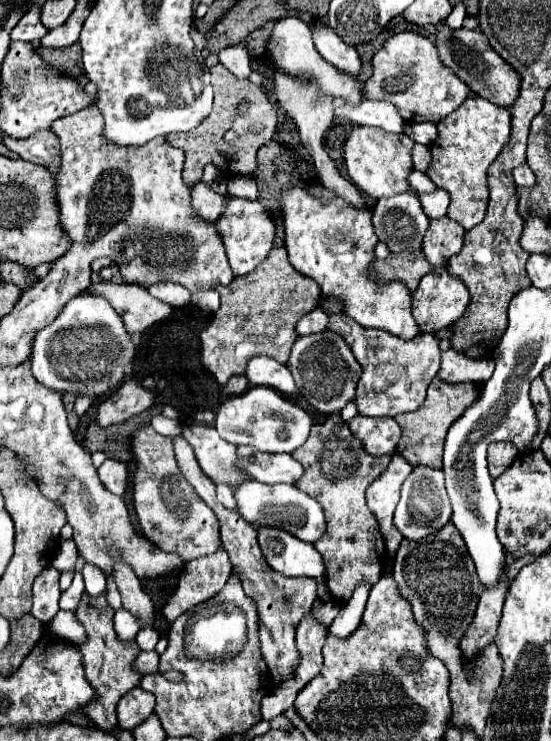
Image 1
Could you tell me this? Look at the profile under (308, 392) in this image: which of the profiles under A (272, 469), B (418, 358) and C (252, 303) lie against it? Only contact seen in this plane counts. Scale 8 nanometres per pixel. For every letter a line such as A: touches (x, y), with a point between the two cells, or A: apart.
A: apart
B: touches (354, 356)
C: touches (290, 349)

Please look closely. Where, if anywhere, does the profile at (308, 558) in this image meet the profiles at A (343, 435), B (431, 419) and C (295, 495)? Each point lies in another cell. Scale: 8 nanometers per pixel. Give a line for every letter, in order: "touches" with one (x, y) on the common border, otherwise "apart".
A: touches (325, 568)
B: apart
C: touches (287, 531)

